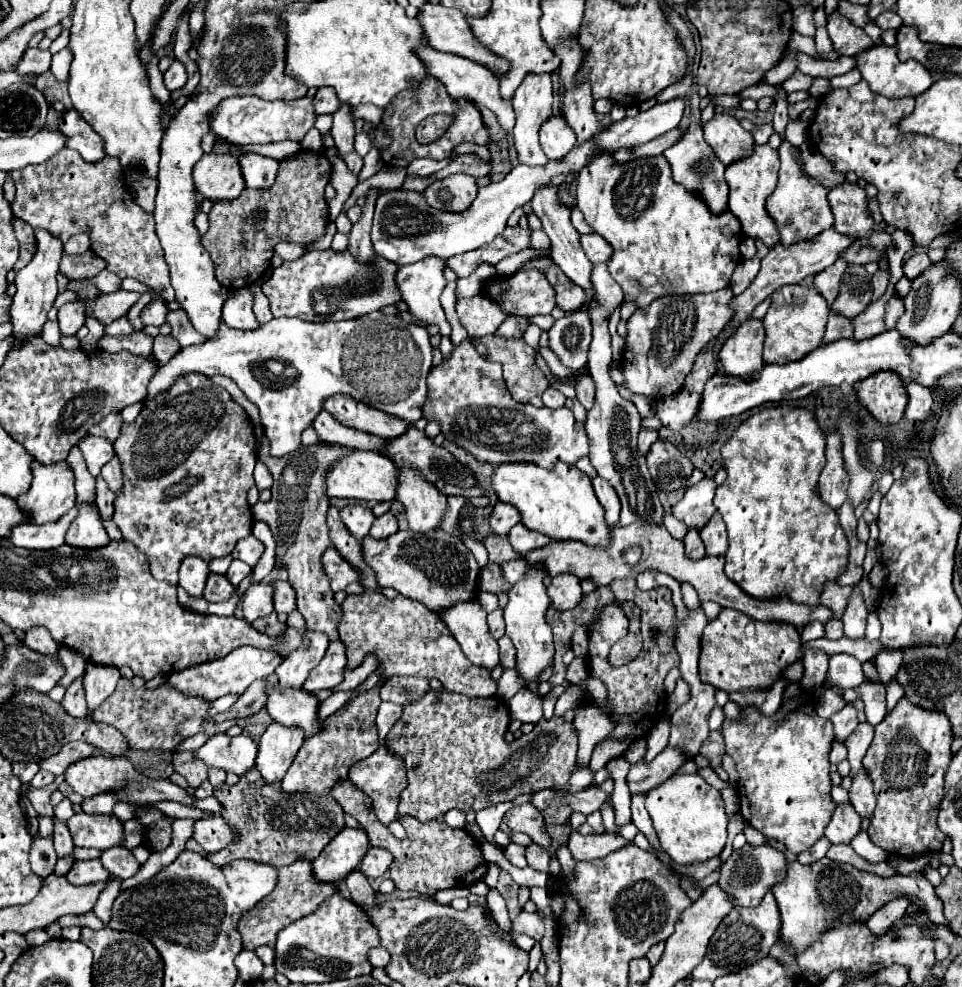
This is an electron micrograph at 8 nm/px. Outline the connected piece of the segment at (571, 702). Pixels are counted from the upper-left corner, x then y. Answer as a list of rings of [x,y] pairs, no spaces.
[[[570,685],[570,687],[558,697],[556,707],[554,707],[554,713],[556,713],[556,715],[562,715],[566,709],[576,709],[582,699],[584,699],[584,691],[582,691],[578,685]]]

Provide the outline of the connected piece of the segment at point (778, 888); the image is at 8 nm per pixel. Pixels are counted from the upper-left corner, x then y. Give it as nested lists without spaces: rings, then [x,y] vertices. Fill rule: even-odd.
[[[822,857],[812,865],[788,863],[788,877],[782,883],[772,887],[780,909],[780,939],[794,953],[802,953],[812,943],[816,943],[824,931],[832,929],[836,923],[864,923],[878,907],[888,903],[892,897],[908,893],[920,901],[920,909],[930,917],[932,923],[946,923],[942,915],[942,901],[936,897],[932,883],[924,875],[896,875],[890,879],[878,877],[874,873],[866,873],[854,869],[852,865],[844,865]]]

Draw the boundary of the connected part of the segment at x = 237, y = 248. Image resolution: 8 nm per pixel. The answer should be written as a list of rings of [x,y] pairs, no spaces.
[[[298,151],[280,161],[274,185],[266,189],[246,187],[232,201],[214,201],[208,213],[210,227],[202,235],[202,245],[216,265],[216,279],[226,289],[250,287],[272,259],[272,249],[280,241],[310,245],[318,241],[328,225],[328,205],[324,187],[330,183],[332,165],[324,153]]]

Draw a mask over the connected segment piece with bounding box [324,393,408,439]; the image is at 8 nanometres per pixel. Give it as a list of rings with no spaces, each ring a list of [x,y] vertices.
[[[338,393],[328,397],[324,401],[324,409],[342,425],[370,433],[370,435],[378,435],[384,439],[398,437],[400,433],[404,433],[404,429],[408,429],[404,421],[396,421],[396,417],[388,417],[386,413],[380,413],[368,407],[366,403],[360,403],[352,399],[350,395]]]

